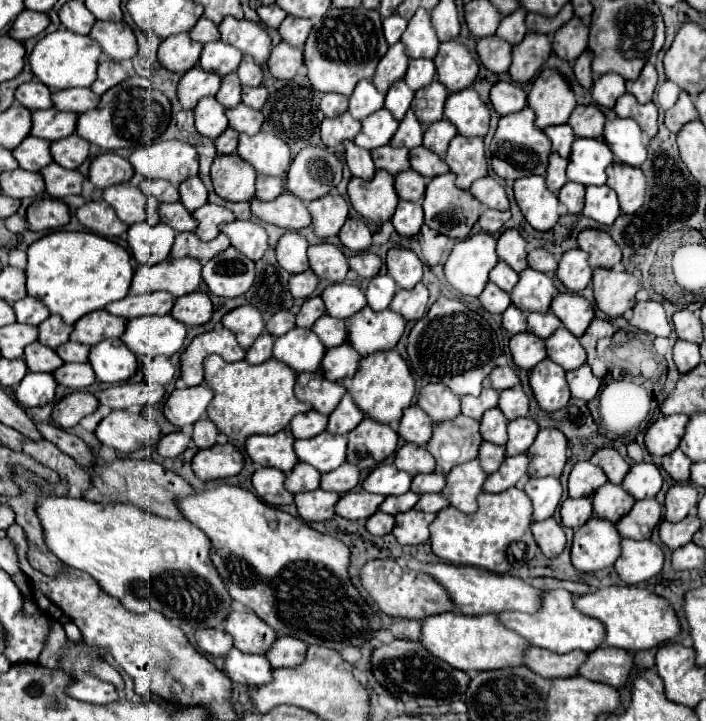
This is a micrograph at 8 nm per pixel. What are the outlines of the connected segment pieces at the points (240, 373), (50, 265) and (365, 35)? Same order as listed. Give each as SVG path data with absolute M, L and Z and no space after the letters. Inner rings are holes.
M212 354L204 360L204 382L214 388L208 416L230 440L240 436L248 438L252 434L276 434L284 430L296 414L312 410L312 404L300 402L294 396L296 372L276 358L252 366L246 360L232 364Z
M50 232L28 248L26 290L30 296L40 298L50 314L62 316L66 324L74 324L84 314L124 298L130 292L132 276L130 254L94 232Z
M330 8L318 20L306 40L304 64L312 86L320 92L338 92L350 96L362 78L372 78L380 58L388 50L382 34L382 18L378 10L366 8Z

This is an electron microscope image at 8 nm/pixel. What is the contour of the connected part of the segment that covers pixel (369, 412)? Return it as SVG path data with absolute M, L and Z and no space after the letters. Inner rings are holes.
M396 348L364 356L358 372L352 378L344 378L342 384L352 394L358 408L366 416L372 416L374 420L380 420L386 424L402 418L404 408L412 404L412 398L416 392L416 382L412 378L412 372Z

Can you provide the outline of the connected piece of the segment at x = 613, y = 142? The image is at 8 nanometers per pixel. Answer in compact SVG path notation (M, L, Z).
M614 118L606 122L604 142L610 146L614 156L628 166L642 166L646 160L646 138L630 118Z

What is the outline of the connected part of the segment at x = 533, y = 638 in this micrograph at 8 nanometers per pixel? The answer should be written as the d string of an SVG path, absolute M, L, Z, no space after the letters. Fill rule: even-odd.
M564 590L542 592L542 606L534 614L506 610L496 616L508 630L520 634L530 646L546 648L558 654L566 654L572 650L592 652L596 646L600 646L600 636L604 636L604 628L600 628L596 620L588 620L588 616L580 616L580 612L576 612L576 608L572 606L572 594Z

